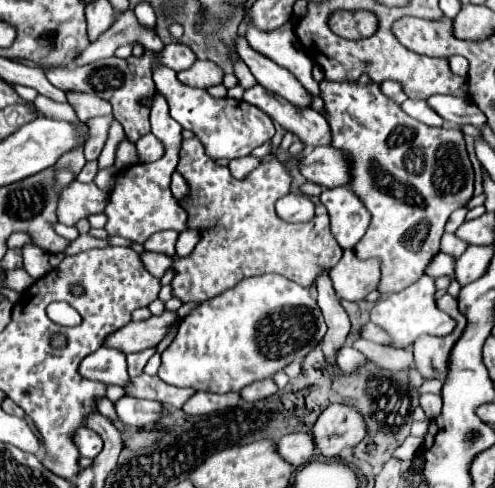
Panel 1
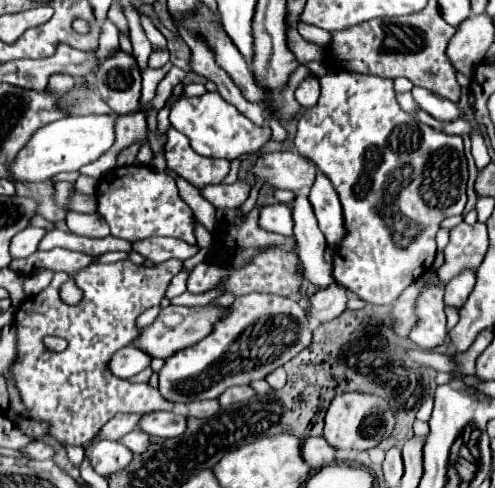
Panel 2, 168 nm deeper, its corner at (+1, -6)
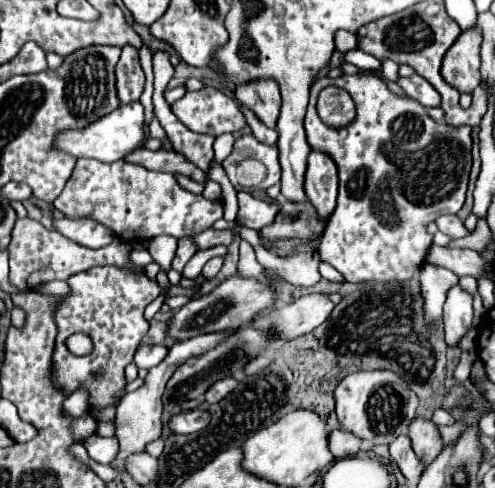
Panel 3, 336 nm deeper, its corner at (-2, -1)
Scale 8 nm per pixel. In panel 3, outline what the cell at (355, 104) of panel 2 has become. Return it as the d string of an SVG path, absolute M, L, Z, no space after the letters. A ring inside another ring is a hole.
M362 72L362 74L354 74L354 76L344 76L342 74L338 78L328 78L328 76L326 78L318 78L312 84L312 88L310 88L310 104L308 104L308 112L306 112L306 118L304 118L304 128L306 128L306 136L308 136L310 148L328 154L334 160L334 164L338 166L338 178L340 178L338 206L336 206L334 214L330 216L330 220L326 224L326 230L322 234L322 244L318 248L320 258L324 262L332 264L344 276L344 280L346 282L352 282L352 284L358 284L358 282L406 282L408 278L412 278L420 270L420 266L424 264L426 252L432 246L432 234L428 234L426 226L430 222L434 222L440 214L456 214L464 206L466 186L468 186L468 174L470 174L470 168L472 168L472 156L470 156L470 148L472 148L470 132L472 132L472 128L470 126L448 126L446 122L434 122L426 114L426 108L422 104L418 104L412 98L400 98L400 96L396 96L394 92L390 92L390 88L386 86L386 82L380 76L376 76L374 72ZM328 86L340 86L340 88L344 88L352 96L352 100L356 104L356 116L354 116L354 120L346 128L332 128L332 126L324 124L320 120L320 116L316 114L318 94L320 94L320 90L324 90Z

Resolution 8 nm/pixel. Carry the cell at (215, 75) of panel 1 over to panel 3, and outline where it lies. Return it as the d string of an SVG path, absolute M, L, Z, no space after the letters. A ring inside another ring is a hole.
M78 160L62 194L54 200L54 208L68 218L92 218L108 226L122 240L150 240L166 234L174 238L194 236L208 230L224 216L220 202L206 200L202 194L192 194L178 186L176 178L166 172L146 170L124 160L104 164L96 160Z

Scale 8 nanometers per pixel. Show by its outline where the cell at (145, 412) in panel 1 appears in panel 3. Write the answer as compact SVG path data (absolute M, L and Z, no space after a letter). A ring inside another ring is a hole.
M190 410L190 412L180 412L170 416L168 428L174 434L192 434L210 424L210 414L206 410Z

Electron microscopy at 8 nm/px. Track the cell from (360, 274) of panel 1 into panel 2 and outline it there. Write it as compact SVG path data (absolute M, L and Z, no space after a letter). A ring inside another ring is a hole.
M337 283L329 285L327 289L321 289L309 297L309 309L307 315L315 323L327 323L339 317L347 307L347 291L343 287L337 287Z

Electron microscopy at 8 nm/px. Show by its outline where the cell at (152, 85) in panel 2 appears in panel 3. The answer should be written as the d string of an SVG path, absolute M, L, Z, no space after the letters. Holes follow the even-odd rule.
M130 102L126 106L122 104L112 114L98 118L86 128L62 130L60 134L56 134L56 142L52 144L52 148L64 150L66 154L72 154L74 158L94 158L100 162L116 162L140 146L140 142L144 140L142 124L144 124L144 106L140 102Z

